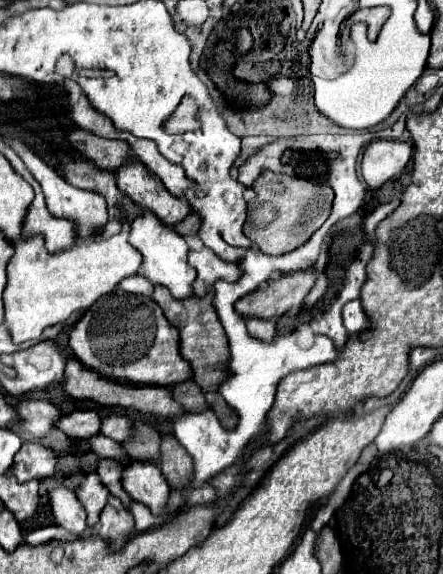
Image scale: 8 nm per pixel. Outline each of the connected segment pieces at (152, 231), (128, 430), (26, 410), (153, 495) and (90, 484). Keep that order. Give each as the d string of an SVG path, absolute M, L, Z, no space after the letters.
M145 212L143 216L139 216L131 222L129 244L143 254L143 276L149 282L169 288L175 298L183 300L183 298L191 296L193 282L195 282L195 270L187 264L189 246L177 232L167 230L167 226L161 224L161 220L155 214Z
M107 416L101 424L101 434L117 442L125 442L133 436L133 424L125 416Z
M23 400L17 406L17 412L23 418L23 428L35 438L47 436L63 418L61 410L45 400Z
M129 462L129 466L125 466L123 488L135 502L145 504L155 516L167 508L171 494L171 488L161 470L145 462Z
M89 474L81 482L81 486L77 488L77 498L85 506L85 510L87 510L87 522L89 522L89 526L97 524L99 514L105 508L109 496L111 496L109 490L105 486L101 486L101 480L97 478L97 474Z

